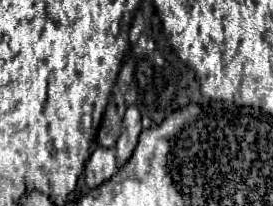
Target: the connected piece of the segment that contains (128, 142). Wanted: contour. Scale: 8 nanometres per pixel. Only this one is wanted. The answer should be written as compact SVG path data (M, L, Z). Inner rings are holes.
M135 105L127 107L125 111L125 117L123 117L123 127L121 127L121 135L117 139L117 145L115 145L115 153L117 153L117 167L121 169L125 165L125 161L131 157L135 145L137 145L137 139L139 139L139 133L141 133L141 113Z

